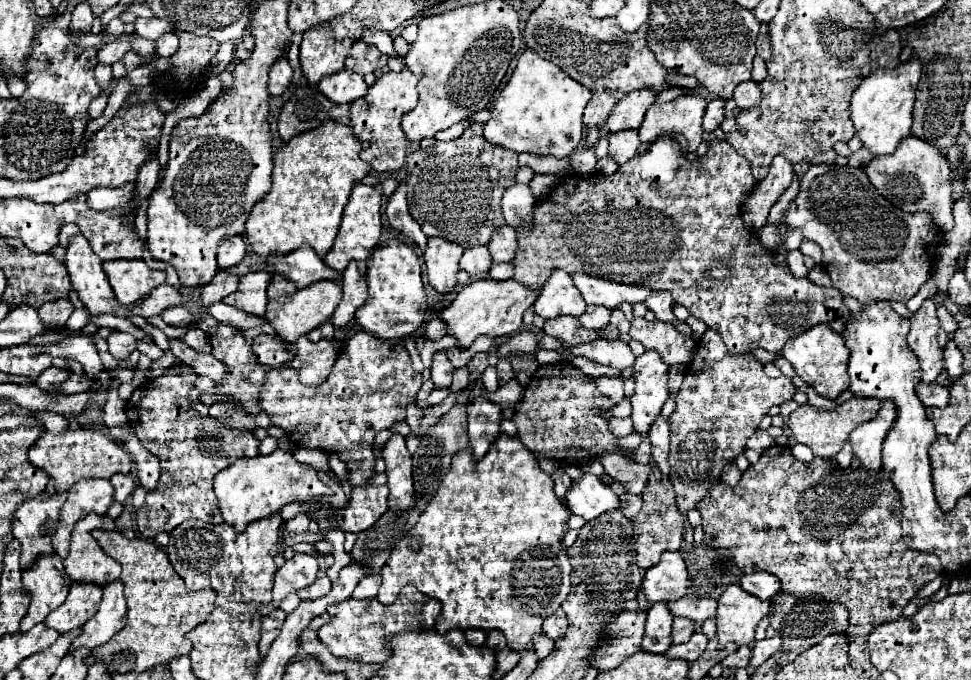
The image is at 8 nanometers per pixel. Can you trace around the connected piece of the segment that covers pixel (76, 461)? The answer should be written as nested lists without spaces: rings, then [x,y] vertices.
[[[83,427],[65,429],[61,435],[53,435],[51,431],[43,429],[41,437],[35,441],[35,445],[29,447],[27,455],[35,467],[41,467],[55,481],[55,489],[59,493],[67,491],[73,483],[85,477],[109,479],[113,473],[129,473],[133,469],[133,459],[119,441],[105,433]]]

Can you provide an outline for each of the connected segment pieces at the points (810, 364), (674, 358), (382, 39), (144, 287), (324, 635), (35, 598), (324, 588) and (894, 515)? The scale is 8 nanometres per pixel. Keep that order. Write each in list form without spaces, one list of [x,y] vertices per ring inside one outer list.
[[[811,327],[803,331],[803,335],[795,335],[789,339],[781,351],[781,355],[793,365],[797,375],[815,387],[815,391],[827,399],[835,399],[841,391],[849,389],[849,375],[847,375],[847,359],[849,349],[839,333],[831,327]]]
[[[633,319],[629,335],[643,343],[645,349],[655,349],[661,353],[663,361],[669,365],[689,365],[695,353],[695,341],[681,335],[673,323]]]
[[[363,31],[361,39],[363,39],[365,43],[377,45],[377,47],[381,49],[381,53],[385,53],[387,57],[395,57],[395,59],[403,61],[403,57],[401,57],[401,55],[395,51],[395,47],[393,47],[393,39],[391,39],[387,33],[381,33],[381,31]]]
[[[143,259],[105,261],[103,271],[115,291],[117,301],[123,305],[137,303],[151,289],[165,283],[165,271],[149,269]]]
[[[407,585],[397,595],[397,601],[393,605],[383,605],[377,599],[367,599],[367,601],[347,599],[339,605],[327,607],[331,621],[325,623],[317,631],[317,635],[337,657],[343,655],[351,661],[361,661],[361,663],[385,663],[387,657],[391,655],[387,643],[391,641],[393,635],[401,631],[433,629],[439,611],[441,611],[441,603],[437,599],[431,599],[421,591],[417,591],[413,585]]]
[[[57,553],[35,559],[35,563],[23,571],[23,589],[29,591],[31,605],[21,621],[21,631],[29,631],[33,625],[45,621],[49,611],[65,601],[69,585],[71,579],[67,579],[63,559]]]
[[[323,575],[323,577],[317,577],[317,579],[315,579],[315,583],[311,583],[311,585],[303,587],[301,591],[297,591],[297,595],[299,595],[303,601],[307,601],[307,599],[315,601],[315,599],[323,597],[329,589],[331,589],[331,581],[329,581],[329,577],[325,577],[325,575]]]
[[[773,445],[763,451],[761,459],[743,471],[735,487],[723,483],[711,487],[711,495],[697,509],[703,517],[705,543],[713,549],[729,549],[743,573],[769,571],[781,581],[781,589],[791,595],[821,595],[823,599],[835,599],[835,603],[845,605],[849,611],[849,627],[843,637],[849,641],[855,637],[867,639],[879,623],[899,619],[905,603],[915,597],[917,589],[941,575],[937,557],[911,551],[903,543],[901,499],[883,473],[869,475],[863,469],[831,467],[821,457],[815,457],[811,463],[801,463],[793,457],[789,445]]]

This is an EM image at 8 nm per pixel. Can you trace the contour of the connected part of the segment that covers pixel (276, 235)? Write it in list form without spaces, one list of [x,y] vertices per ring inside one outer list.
[[[327,121],[327,123],[319,125],[317,129],[295,135],[291,141],[283,143],[273,157],[275,167],[273,167],[271,191],[265,195],[265,199],[255,203],[255,207],[247,219],[245,235],[251,245],[251,251],[265,257],[271,251],[287,253],[287,251],[299,249],[303,245],[309,245],[315,249],[315,253],[319,257],[325,257],[337,237],[343,207],[349,199],[353,183],[363,179],[371,171],[371,165],[359,159],[359,151],[364,148],[364,144],[359,143],[359,139],[355,139],[351,127],[337,123],[337,121]]]

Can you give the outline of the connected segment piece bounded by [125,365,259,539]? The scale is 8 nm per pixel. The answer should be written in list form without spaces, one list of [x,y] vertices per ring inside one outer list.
[[[173,365],[161,377],[137,387],[125,405],[135,435],[161,461],[159,485],[145,497],[145,505],[137,509],[137,527],[145,539],[153,539],[161,531],[169,533],[185,519],[221,523],[223,517],[213,493],[215,475],[241,457],[259,455],[259,439],[253,431],[227,431],[219,419],[201,417],[195,411],[189,401],[195,379],[193,369],[187,365]]]

